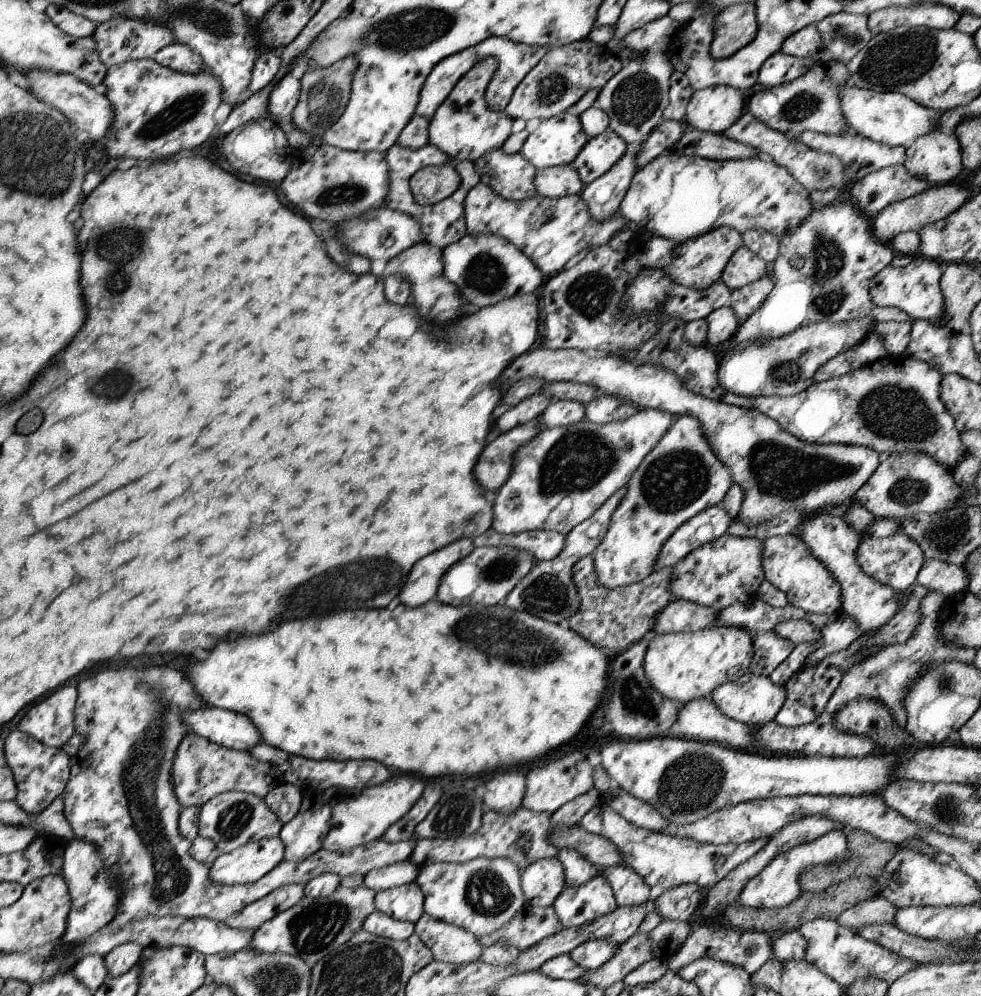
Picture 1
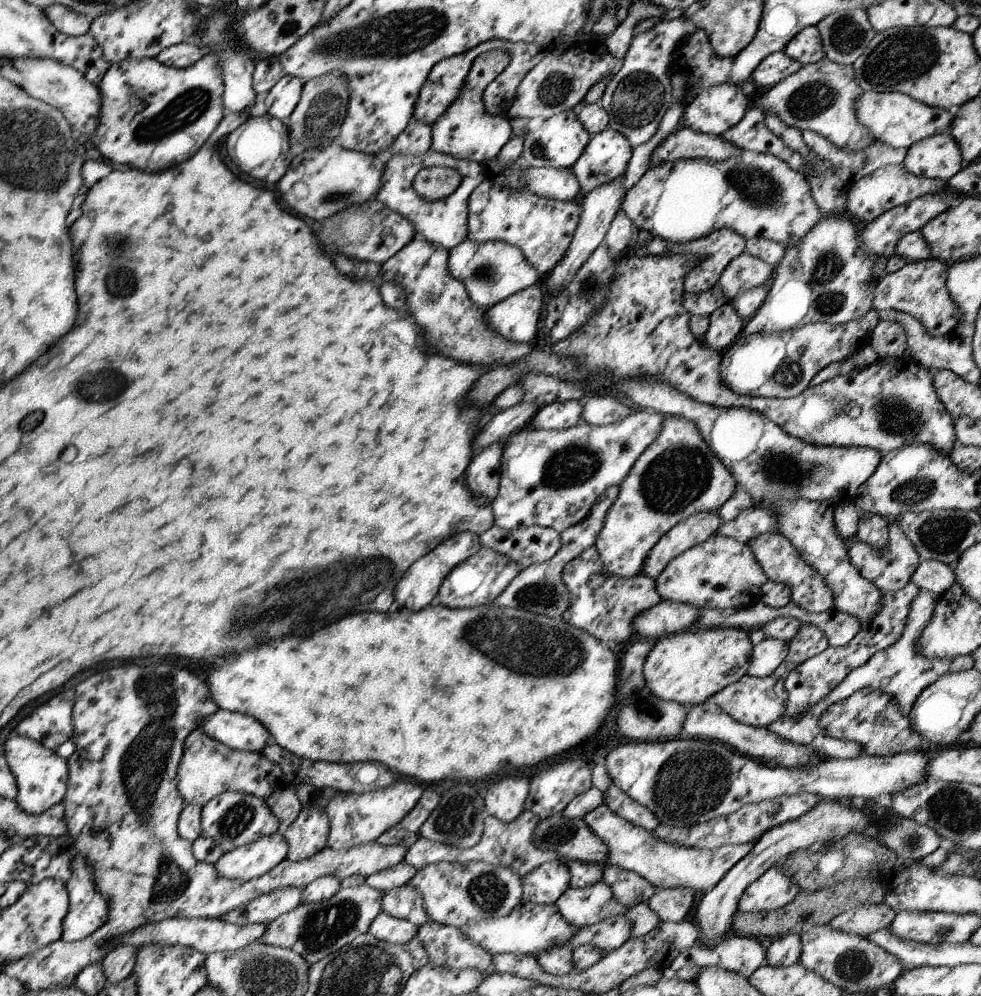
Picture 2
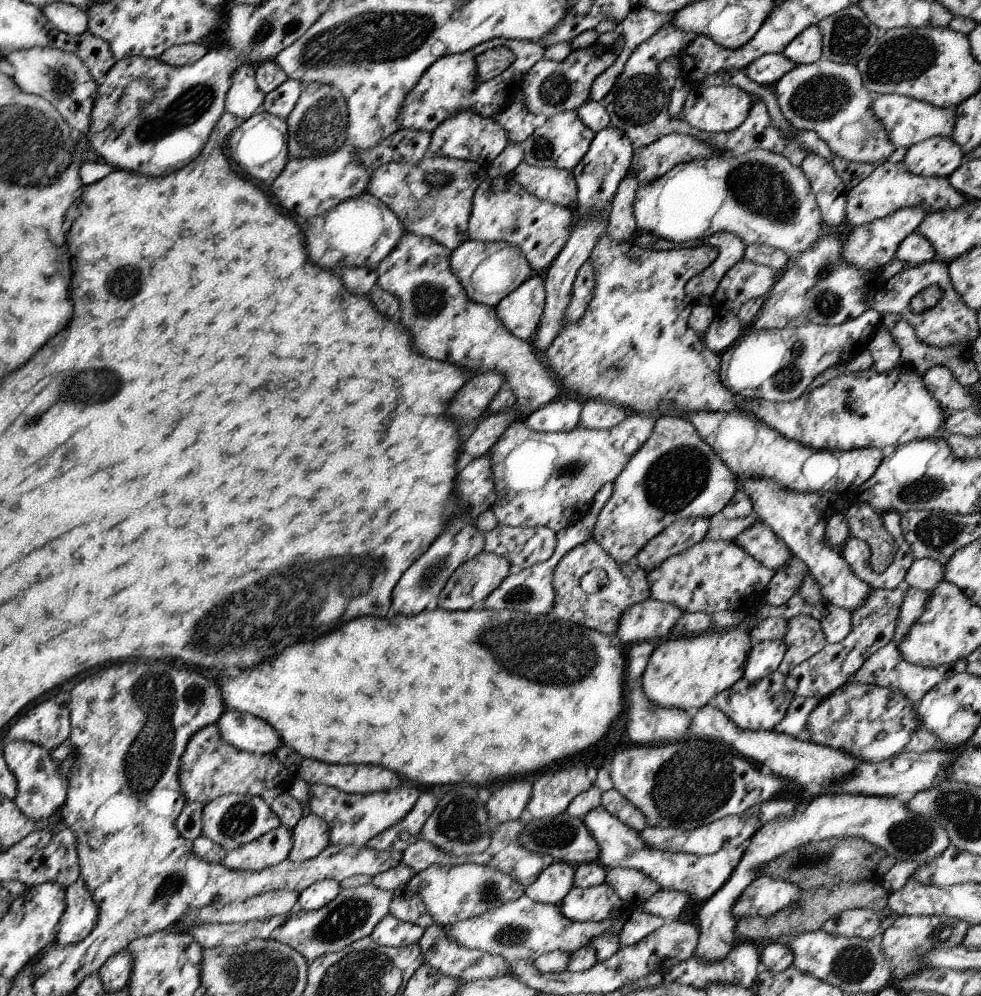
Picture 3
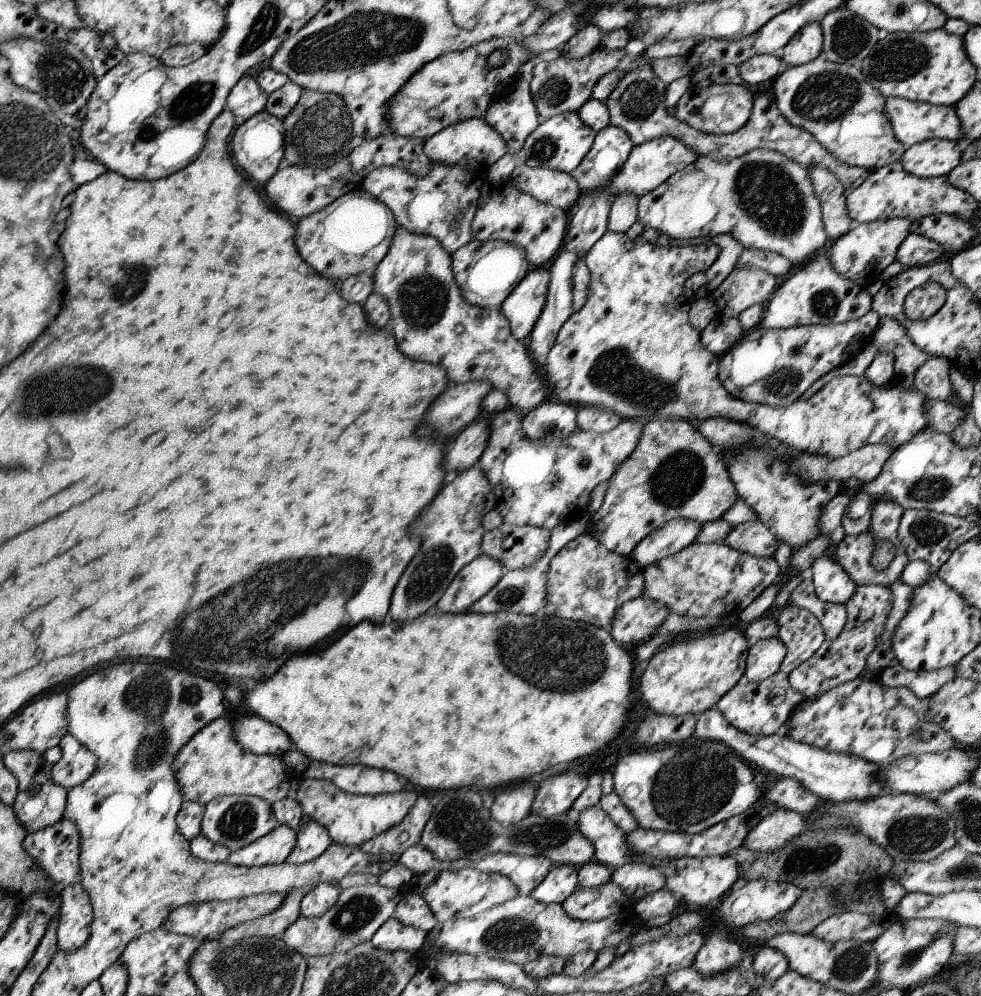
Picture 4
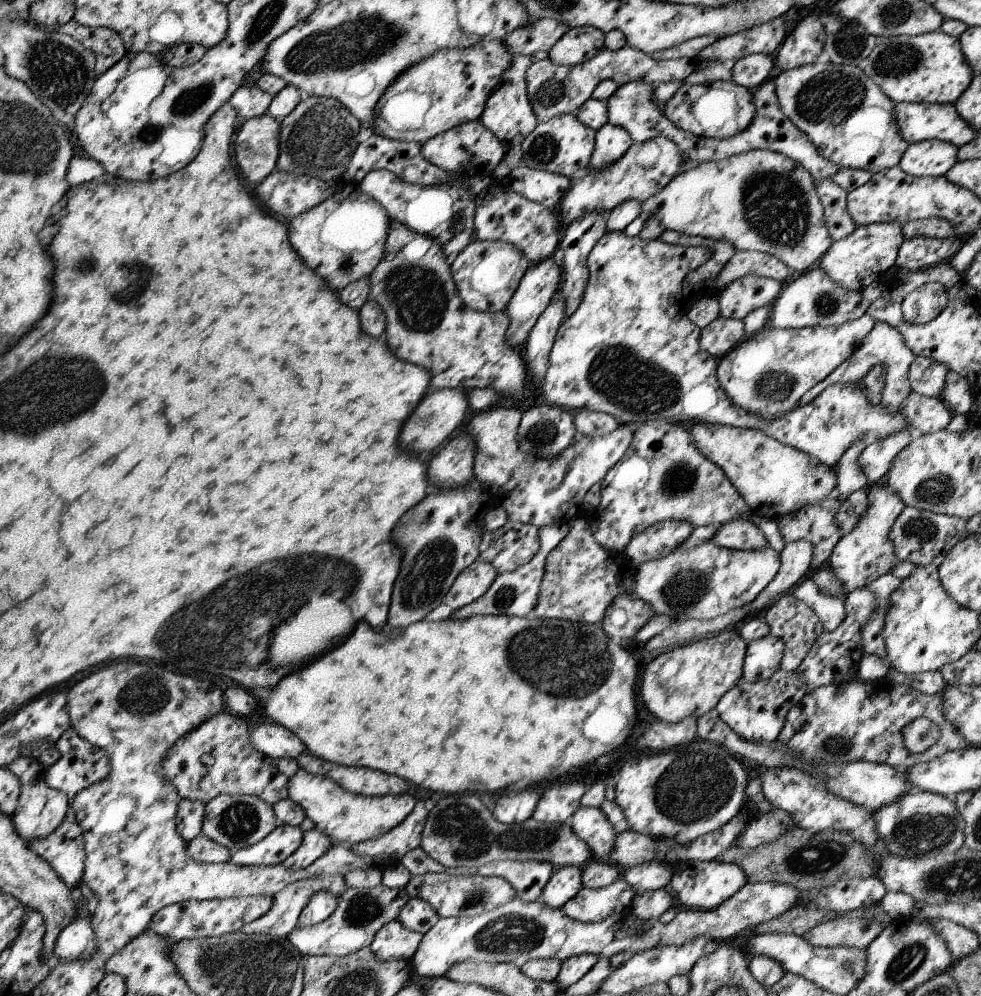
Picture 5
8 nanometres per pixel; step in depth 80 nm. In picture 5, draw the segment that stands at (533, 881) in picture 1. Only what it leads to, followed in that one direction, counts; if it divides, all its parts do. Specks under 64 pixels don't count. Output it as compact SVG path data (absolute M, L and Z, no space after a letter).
M558 867L546 882L540 901L551 908L562 908L582 890L582 868Z

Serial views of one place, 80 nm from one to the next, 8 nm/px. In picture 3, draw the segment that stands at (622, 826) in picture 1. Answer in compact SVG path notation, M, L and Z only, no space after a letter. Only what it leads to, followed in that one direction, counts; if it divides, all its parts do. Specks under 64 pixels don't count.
M598 806L588 812L582 819L586 828L599 847L599 864L606 870L615 867L630 868L646 874L654 882L658 882L661 889L686 892L690 897L706 902L710 896L720 890L730 879L734 868L738 866L744 854L744 847L725 847L712 855L699 856L684 852L667 852L646 846L640 838L640 832L632 830L606 811L604 806Z

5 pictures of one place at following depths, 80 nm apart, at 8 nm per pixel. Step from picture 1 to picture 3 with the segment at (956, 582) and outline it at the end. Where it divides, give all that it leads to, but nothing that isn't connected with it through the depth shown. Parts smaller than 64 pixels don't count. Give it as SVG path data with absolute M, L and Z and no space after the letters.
M916 559L905 578L905 587L932 592L944 582L944 566L931 559Z

